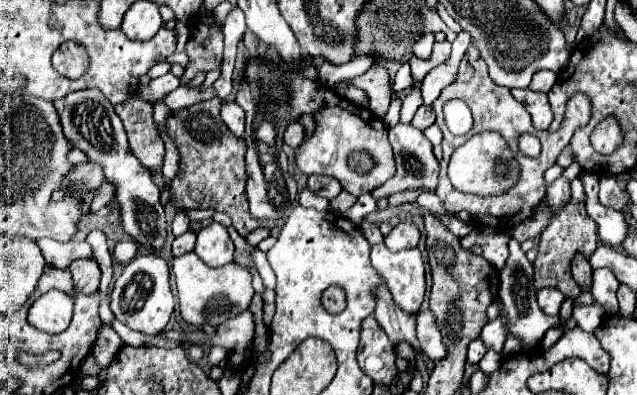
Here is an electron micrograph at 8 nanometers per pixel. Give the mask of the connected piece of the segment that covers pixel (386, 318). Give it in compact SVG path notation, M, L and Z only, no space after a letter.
M386 286L378 290L378 304L376 304L376 314L374 318L378 324L384 328L392 344L396 346L398 342L408 342L414 350L420 350L418 338L416 338L416 318L400 310L392 298Z

